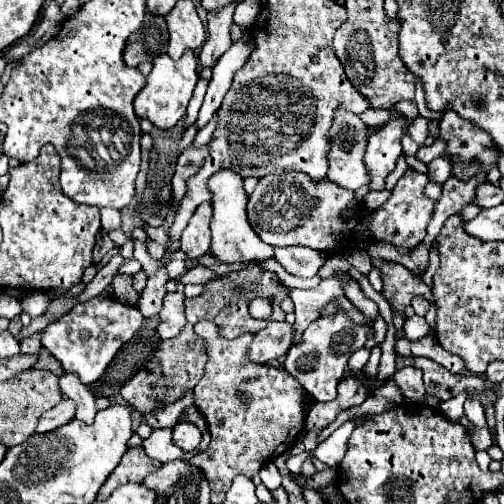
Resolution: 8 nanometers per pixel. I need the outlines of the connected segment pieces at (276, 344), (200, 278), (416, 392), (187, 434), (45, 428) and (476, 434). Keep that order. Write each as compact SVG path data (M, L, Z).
M286 321L268 323L268 327L254 335L254 341L248 347L248 361L252 363L268 363L286 355L292 345L292 325Z
M196 265L192 271L186 271L184 277L180 277L180 281L184 285L188 285L188 283L202 283L204 285L210 279L214 279L214 271L210 271L208 267L202 267L202 265Z
M404 367L394 373L394 381L400 385L402 395L406 401L420 401L424 395L424 383L422 383L422 371L416 367Z
M176 423L176 427L172 429L172 443L176 447L180 447L182 451L194 451L200 445L200 431L196 429L196 425L190 423Z
M64 399L62 403L58 403L56 407L52 407L52 411L46 411L40 415L36 433L48 433L48 431L56 431L58 427L66 425L68 421L72 421L76 415L76 405L70 399Z
M472 427L470 429L470 441L476 449L488 449L492 445L492 437L488 427Z

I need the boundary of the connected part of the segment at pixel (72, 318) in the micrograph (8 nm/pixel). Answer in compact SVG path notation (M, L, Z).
M102 295L76 305L68 315L48 325L42 333L42 347L46 347L64 367L66 373L78 375L84 385L94 383L106 371L118 349L132 339L140 329L144 317L134 305L120 303L116 299L106 299Z

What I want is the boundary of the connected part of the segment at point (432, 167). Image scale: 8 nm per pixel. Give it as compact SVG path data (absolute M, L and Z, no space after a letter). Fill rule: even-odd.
M436 157L436 159L428 165L428 173L426 173L426 177L428 177L430 183L442 185L442 183L450 177L450 163L448 163L448 159Z

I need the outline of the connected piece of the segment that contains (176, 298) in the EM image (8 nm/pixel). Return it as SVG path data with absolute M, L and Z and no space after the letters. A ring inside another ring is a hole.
M168 293L164 297L164 307L160 311L160 323L156 327L156 335L160 339L176 337L184 327L184 293Z

